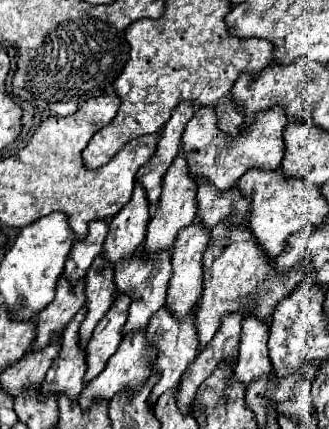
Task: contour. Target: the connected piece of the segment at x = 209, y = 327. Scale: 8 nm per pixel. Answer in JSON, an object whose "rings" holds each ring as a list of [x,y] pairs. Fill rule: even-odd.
{"rings":[[[229,219],[225,221],[225,225],[217,225],[217,229],[213,229],[211,233],[211,241],[203,259],[205,259],[203,295],[197,303],[197,317],[195,317],[201,349],[205,349],[207,343],[213,339],[215,331],[221,325],[223,315],[239,311],[243,315],[253,313],[257,317],[267,319],[273,315],[277,303],[283,297],[287,297],[307,277],[307,273],[301,273],[301,269],[297,269],[297,273],[277,273],[277,269],[273,269],[273,261],[265,261],[265,253],[257,249],[253,233],[245,229],[245,221],[233,225]]]}

